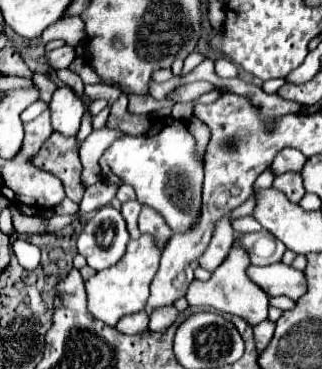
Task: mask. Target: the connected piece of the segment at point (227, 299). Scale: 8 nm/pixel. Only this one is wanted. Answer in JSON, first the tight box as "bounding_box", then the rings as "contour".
{"bounding_box":[185,244,269,326],"contour":[[[235,244],[235,248],[231,248],[227,260],[213,272],[213,276],[207,282],[193,280],[189,284],[187,294],[185,294],[189,306],[211,306],[219,312],[229,312],[229,314],[241,316],[251,326],[265,320],[267,318],[267,308],[269,308],[269,296],[255,282],[251,282],[247,278],[247,274],[245,274],[247,266],[249,266],[247,252]]]}

